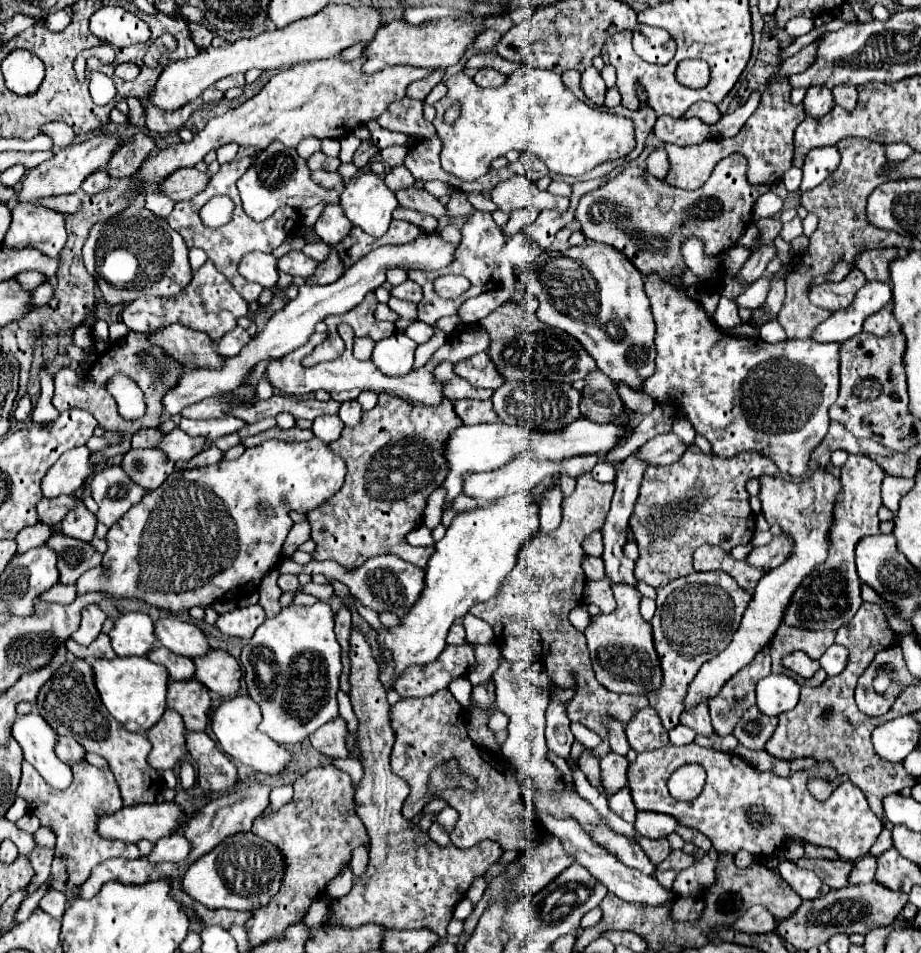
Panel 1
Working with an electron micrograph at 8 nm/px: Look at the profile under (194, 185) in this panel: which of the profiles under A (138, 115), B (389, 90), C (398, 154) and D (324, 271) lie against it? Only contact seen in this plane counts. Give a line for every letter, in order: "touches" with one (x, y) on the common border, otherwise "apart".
A: apart
B: touches (174, 172)
C: apart
D: apart

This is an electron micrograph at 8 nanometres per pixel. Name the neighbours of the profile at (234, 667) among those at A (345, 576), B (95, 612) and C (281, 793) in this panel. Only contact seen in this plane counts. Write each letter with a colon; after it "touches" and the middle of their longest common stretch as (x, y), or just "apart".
A: apart
B: apart
C: apart

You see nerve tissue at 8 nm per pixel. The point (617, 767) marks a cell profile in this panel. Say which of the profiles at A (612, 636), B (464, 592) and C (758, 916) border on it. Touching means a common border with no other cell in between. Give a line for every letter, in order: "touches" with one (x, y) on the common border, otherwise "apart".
A: apart
B: apart
C: apart

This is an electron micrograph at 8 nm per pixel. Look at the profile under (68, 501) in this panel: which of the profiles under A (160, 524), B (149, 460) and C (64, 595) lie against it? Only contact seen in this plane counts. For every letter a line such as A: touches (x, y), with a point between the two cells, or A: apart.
A: apart
B: apart
C: apart

